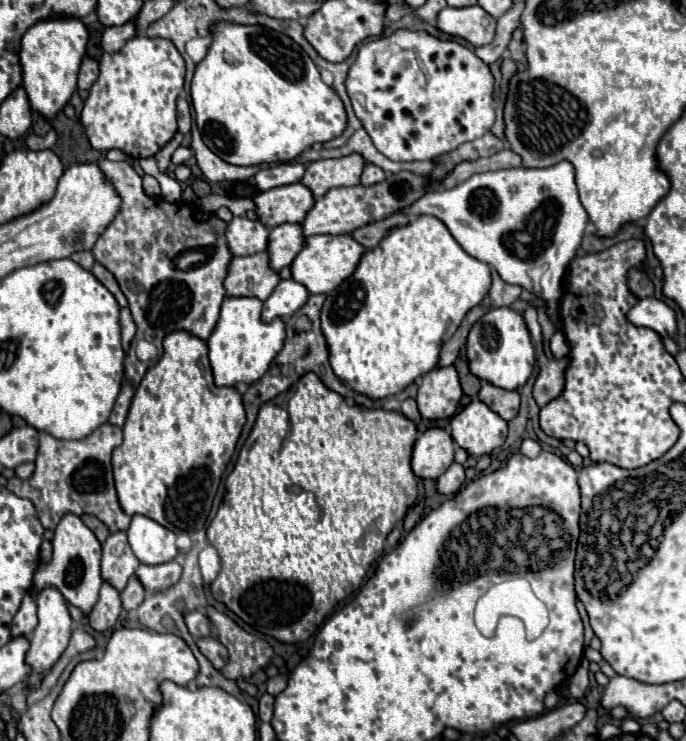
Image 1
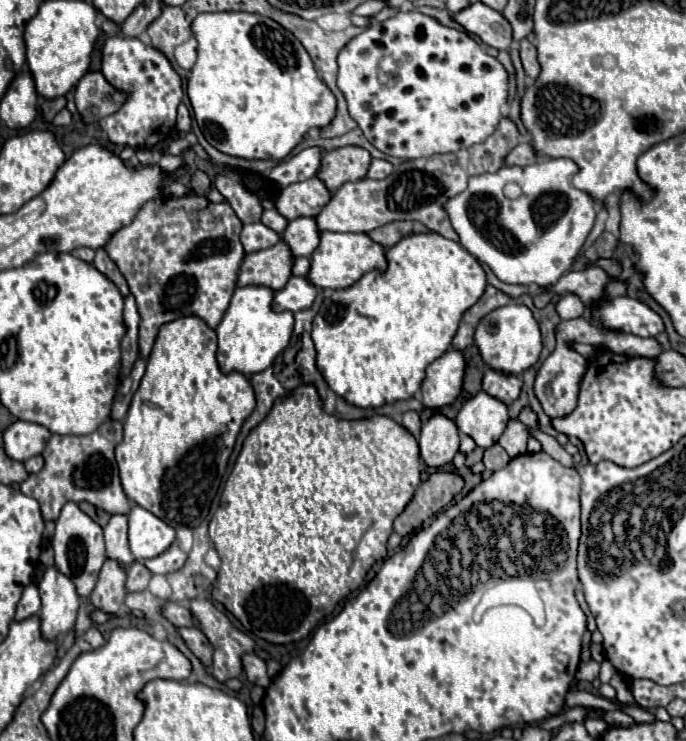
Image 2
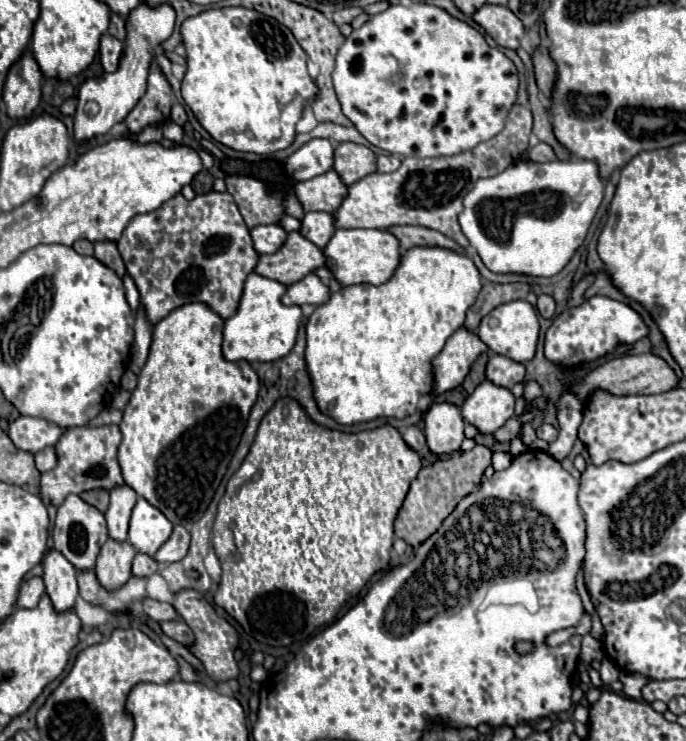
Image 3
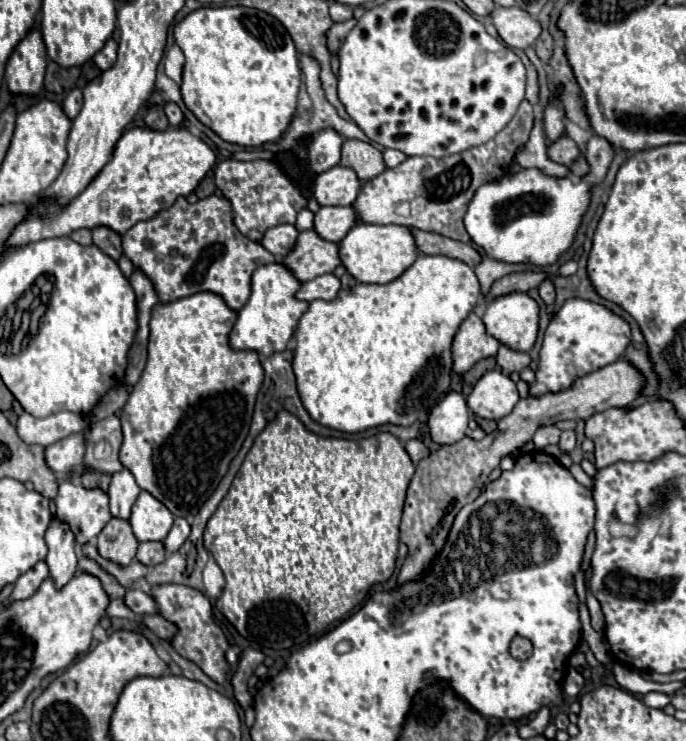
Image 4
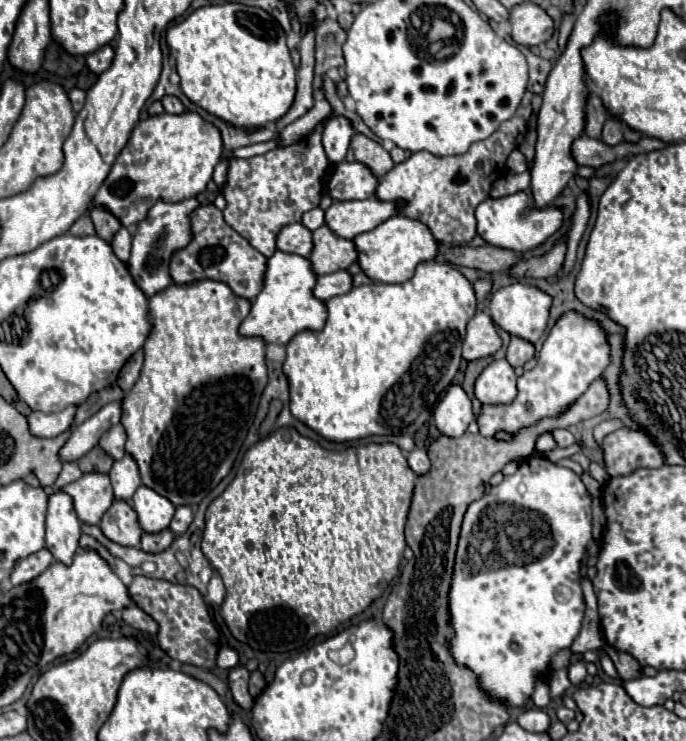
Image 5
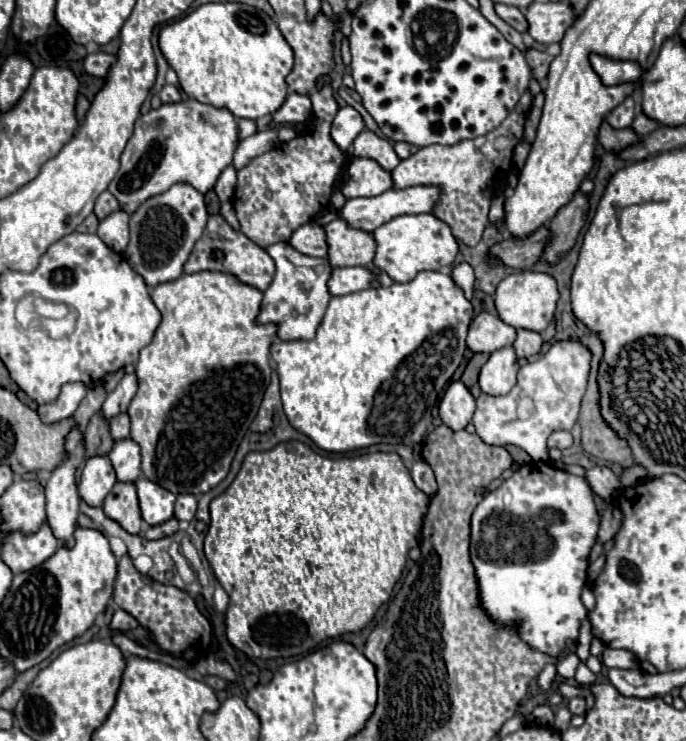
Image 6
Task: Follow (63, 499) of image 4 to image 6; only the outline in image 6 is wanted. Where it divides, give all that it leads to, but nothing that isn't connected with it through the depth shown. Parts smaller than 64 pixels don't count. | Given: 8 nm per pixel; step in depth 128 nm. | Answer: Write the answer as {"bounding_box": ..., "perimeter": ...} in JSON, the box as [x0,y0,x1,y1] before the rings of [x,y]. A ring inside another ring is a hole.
{"bounding_box":[78,456,116,508],"perimeter":[[[94,456],[86,462],[82,470],[82,478],[78,482],[80,500],[92,508],[100,508],[104,504],[104,496],[116,484],[116,476],[112,464],[106,456]]]}

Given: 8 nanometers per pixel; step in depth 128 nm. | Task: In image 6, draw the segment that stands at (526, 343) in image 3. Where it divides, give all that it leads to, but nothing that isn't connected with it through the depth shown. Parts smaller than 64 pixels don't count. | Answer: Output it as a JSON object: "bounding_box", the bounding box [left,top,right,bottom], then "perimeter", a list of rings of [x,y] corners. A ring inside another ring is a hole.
{"bounding_box":[494,272,558,332],"perimeter":[[[520,272],[520,274],[510,274],[504,278],[494,296],[494,306],[502,322],[518,328],[528,328],[532,332],[544,332],[548,324],[554,318],[556,310],[556,300],[558,300],[558,288],[552,276],[548,274],[534,274],[534,272]]]}

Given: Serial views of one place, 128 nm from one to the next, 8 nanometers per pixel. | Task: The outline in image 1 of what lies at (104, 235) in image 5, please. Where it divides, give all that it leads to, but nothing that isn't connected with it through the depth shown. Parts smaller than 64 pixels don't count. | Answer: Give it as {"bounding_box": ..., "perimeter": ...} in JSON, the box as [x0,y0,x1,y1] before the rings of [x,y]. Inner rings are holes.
{"bounding_box":[92,264,128,308],"perimeter":[[[94,264],[94,268],[92,268],[92,274],[112,292],[112,296],[116,298],[116,302],[120,304],[120,308],[126,308],[128,306],[128,302],[126,302],[126,296],[120,292],[120,288],[118,288],[118,282],[114,280],[114,276],[104,268],[104,266],[100,266],[100,264]]]}

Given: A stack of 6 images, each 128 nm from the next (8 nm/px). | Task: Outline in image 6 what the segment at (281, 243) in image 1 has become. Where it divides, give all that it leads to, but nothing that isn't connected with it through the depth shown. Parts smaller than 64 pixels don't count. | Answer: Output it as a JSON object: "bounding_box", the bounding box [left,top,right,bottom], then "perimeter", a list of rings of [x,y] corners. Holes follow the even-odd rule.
{"bounding_box":[338,186,440,232],"perimeter":[[[414,186],[414,188],[404,188],[404,190],[386,190],[374,198],[352,198],[352,200],[346,200],[346,204],[338,210],[338,218],[346,220],[350,228],[372,232],[396,216],[430,212],[438,200],[438,194],[440,190],[434,186]]]}

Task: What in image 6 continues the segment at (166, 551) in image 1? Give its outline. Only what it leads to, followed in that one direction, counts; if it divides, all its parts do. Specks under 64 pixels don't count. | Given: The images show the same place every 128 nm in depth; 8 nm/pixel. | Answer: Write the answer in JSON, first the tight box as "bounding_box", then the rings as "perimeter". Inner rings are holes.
{"bounding_box":[136,478,176,526],"perimeter":[[[140,478],[136,482],[138,488],[138,500],[140,500],[140,512],[146,524],[156,526],[164,520],[170,520],[174,516],[174,502],[176,496],[158,484],[150,482],[148,478]]]}

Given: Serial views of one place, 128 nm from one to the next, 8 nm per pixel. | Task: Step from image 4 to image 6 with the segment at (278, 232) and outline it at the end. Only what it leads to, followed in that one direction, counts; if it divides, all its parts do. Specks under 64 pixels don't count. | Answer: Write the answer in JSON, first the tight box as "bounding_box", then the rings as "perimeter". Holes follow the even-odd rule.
{"bounding_box":[288,222,328,258],"perimeter":[[[316,222],[302,224],[296,232],[292,232],[288,244],[302,254],[326,258],[326,248],[328,246],[326,246],[326,238],[324,238],[324,228]]]}

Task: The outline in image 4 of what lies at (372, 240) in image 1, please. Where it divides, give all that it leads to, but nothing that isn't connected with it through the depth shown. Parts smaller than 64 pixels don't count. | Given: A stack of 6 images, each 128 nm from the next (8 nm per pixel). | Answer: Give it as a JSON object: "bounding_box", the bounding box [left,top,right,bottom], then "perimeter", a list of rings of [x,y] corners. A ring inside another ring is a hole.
{"bounding_box":[410,228,480,268],"perimeter":[[[410,228],[410,232],[412,232],[414,240],[416,240],[418,252],[422,252],[422,254],[450,256],[450,258],[466,262],[472,268],[480,262],[480,254],[468,244],[462,244],[458,240],[452,240],[452,238],[434,234],[434,232],[424,232],[424,230],[418,230],[418,228]]]}

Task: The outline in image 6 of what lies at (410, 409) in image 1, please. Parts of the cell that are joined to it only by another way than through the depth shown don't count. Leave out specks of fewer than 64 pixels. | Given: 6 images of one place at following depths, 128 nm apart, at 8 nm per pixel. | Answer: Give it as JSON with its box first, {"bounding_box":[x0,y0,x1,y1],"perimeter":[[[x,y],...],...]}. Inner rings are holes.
{"bounding_box":[410,458,436,496],"perimeter":[[[424,458],[414,460],[414,464],[412,464],[412,468],[410,468],[410,474],[412,474],[416,486],[418,486],[426,496],[436,494],[436,478],[434,478],[434,472],[432,472],[432,468],[428,466],[428,462],[426,462]]]}

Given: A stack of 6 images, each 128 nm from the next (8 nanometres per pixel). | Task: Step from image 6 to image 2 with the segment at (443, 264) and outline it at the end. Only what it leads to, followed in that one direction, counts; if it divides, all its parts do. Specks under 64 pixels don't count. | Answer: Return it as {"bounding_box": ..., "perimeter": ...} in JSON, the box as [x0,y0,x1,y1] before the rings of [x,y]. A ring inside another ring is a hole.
{"bounding_box":[306,232,386,288],"perimeter":[[[322,232],[320,234],[320,244],[316,252],[310,256],[310,272],[306,278],[318,286],[318,288],[348,288],[356,280],[360,280],[362,274],[368,270],[384,270],[386,268],[386,258],[384,258],[384,248],[370,240],[366,234],[340,234],[340,232]]]}

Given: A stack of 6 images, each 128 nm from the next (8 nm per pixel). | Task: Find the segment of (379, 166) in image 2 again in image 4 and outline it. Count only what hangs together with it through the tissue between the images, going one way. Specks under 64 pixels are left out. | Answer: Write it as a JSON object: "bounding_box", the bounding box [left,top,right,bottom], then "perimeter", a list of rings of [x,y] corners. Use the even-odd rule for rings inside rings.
{"bounding_box":[384,150,406,168],"perimeter":[[[384,150],[384,164],[386,168],[396,168],[400,162],[404,162],[406,156],[398,150]]]}

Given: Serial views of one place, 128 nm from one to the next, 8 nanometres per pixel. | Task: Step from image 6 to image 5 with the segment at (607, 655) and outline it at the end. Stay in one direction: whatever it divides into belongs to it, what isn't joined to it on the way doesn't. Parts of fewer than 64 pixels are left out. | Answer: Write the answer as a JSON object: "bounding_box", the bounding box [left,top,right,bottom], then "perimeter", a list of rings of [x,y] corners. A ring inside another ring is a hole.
{"bounding_box":[604,646,642,680],"perimeter":[[[604,646],[604,650],[610,654],[616,670],[618,670],[618,676],[622,680],[636,680],[636,678],[642,676],[642,670],[640,670],[640,666],[636,666],[636,662],[634,662],[632,656],[628,656],[624,652],[618,652],[612,646]]]}

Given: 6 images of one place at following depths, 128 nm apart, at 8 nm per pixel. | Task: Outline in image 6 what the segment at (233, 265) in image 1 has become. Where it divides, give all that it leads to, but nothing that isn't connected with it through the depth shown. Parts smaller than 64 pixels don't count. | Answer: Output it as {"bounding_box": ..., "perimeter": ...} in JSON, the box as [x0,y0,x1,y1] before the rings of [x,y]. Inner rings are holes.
{"bounding_box":[324,218,374,266],"perimeter":[[[336,218],[324,226],[328,242],[328,264],[332,266],[366,266],[374,258],[374,240],[370,232],[348,228]]]}

